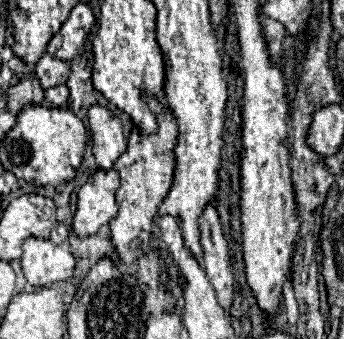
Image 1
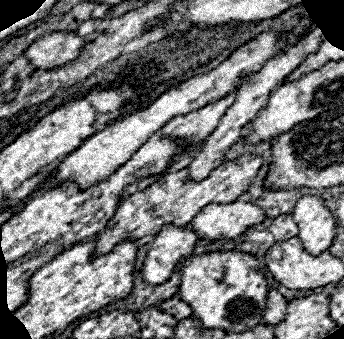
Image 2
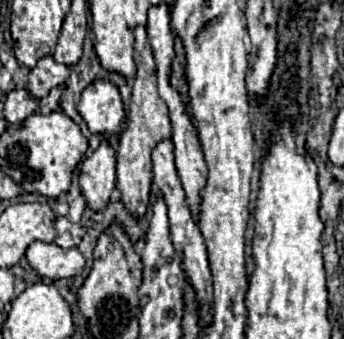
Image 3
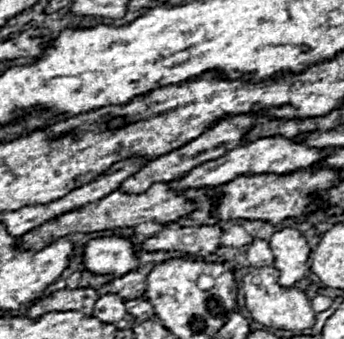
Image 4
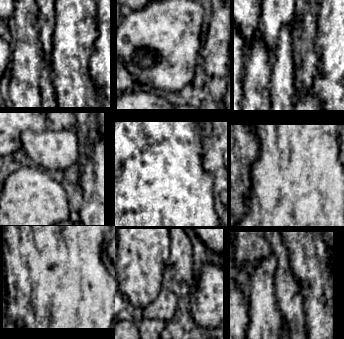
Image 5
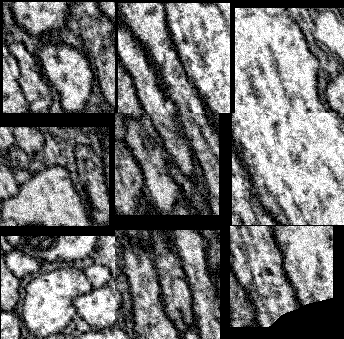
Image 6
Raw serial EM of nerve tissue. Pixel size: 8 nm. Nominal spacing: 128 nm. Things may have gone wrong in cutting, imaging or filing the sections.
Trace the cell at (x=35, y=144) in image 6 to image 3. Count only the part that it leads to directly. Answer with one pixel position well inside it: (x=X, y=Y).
(x=48, y=74)

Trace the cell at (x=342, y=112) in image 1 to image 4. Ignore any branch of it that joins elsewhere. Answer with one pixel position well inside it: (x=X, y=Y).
(x=107, y=0)

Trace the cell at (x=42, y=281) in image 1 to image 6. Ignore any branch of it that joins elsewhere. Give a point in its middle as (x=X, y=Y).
(x=102, y=308)

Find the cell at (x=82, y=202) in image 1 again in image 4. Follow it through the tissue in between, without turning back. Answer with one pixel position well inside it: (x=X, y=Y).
(x=197, y=240)

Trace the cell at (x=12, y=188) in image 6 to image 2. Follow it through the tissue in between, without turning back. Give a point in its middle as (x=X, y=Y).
(x=190, y=333)

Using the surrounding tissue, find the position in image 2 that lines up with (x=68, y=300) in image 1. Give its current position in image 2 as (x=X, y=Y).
(x=338, y=188)

